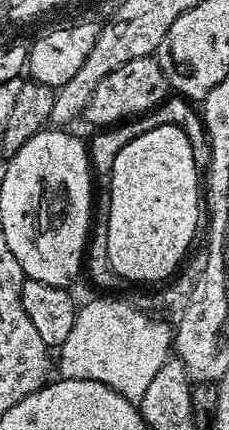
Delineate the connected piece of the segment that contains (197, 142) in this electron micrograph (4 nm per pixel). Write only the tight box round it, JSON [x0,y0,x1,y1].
[87,96,212,182]

